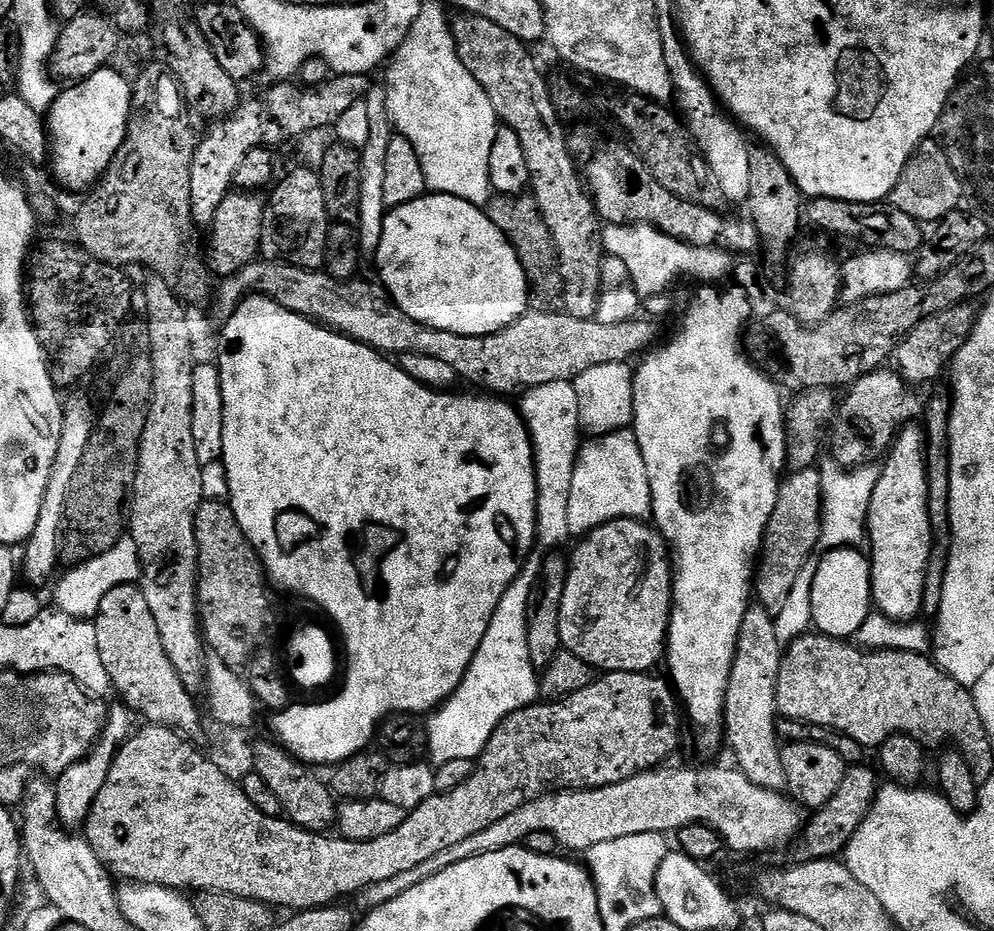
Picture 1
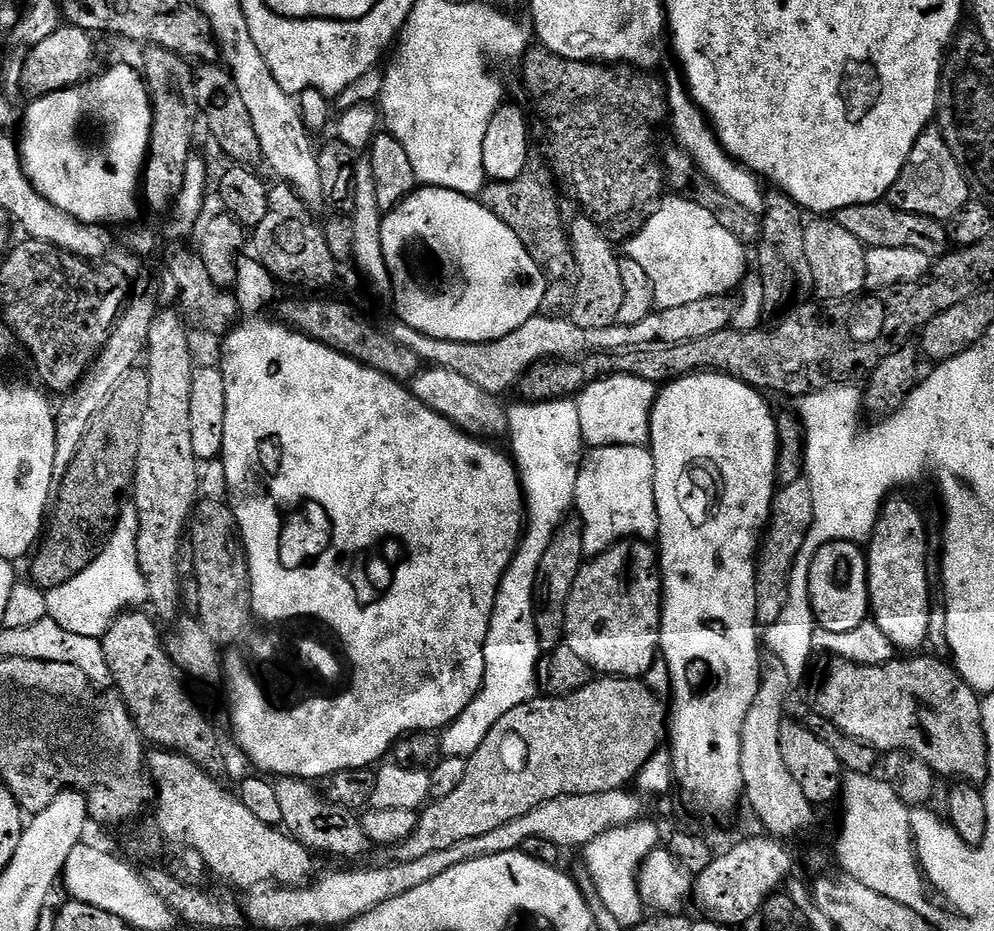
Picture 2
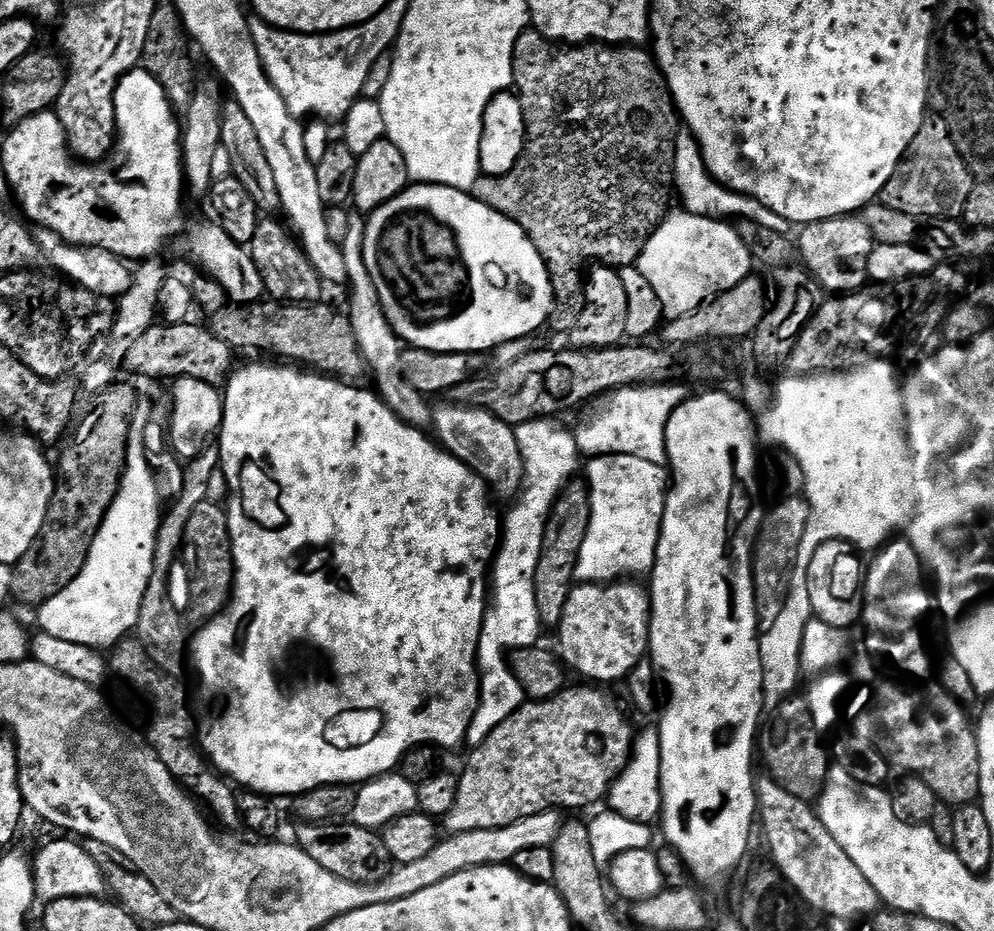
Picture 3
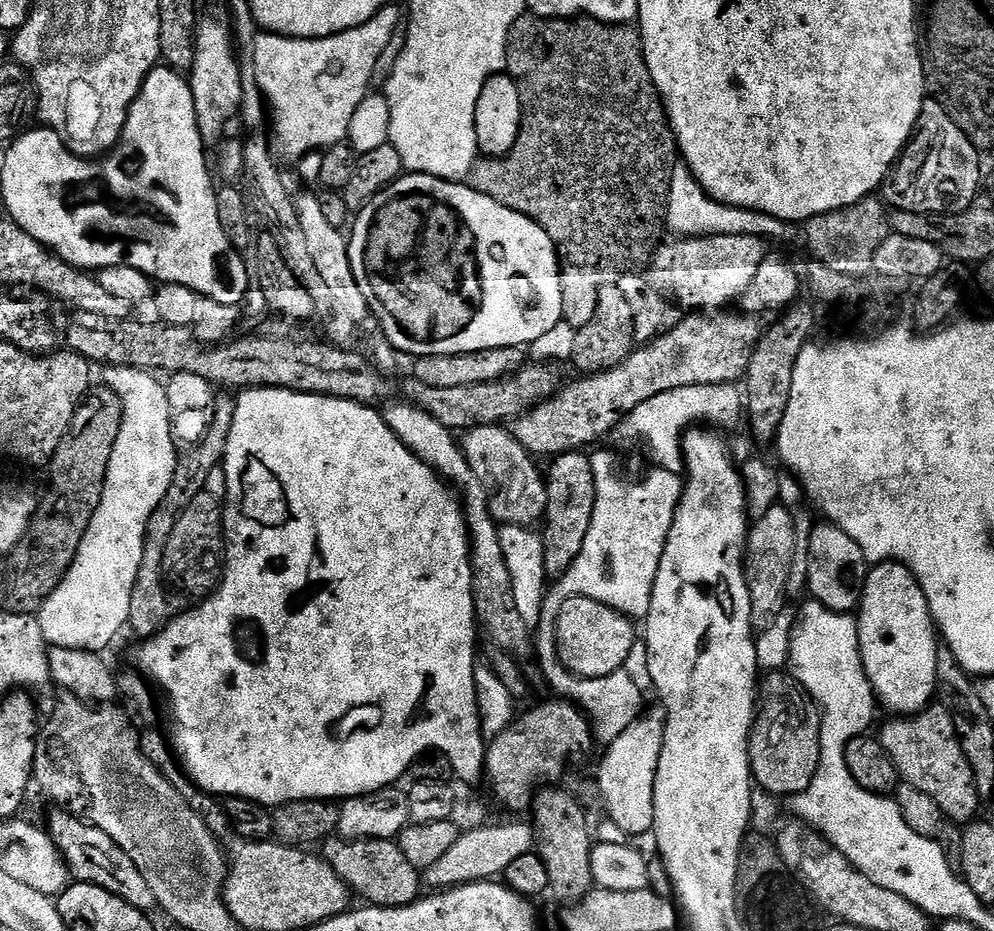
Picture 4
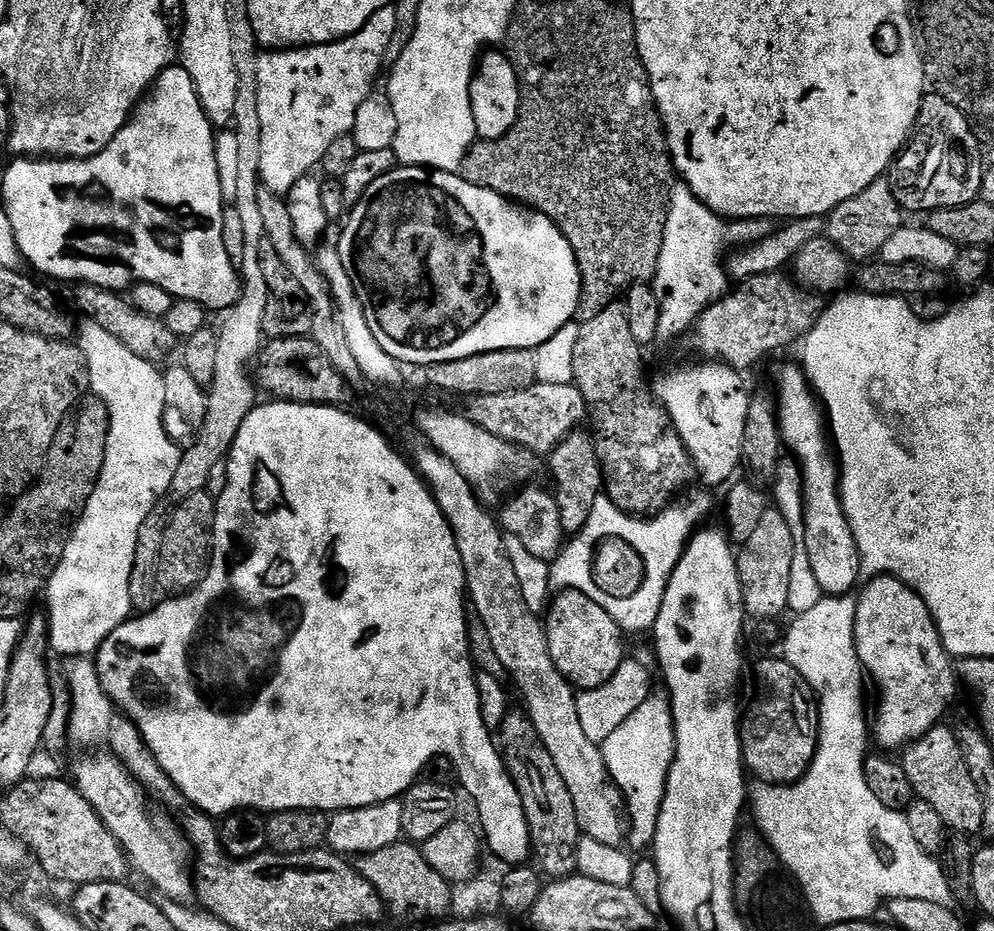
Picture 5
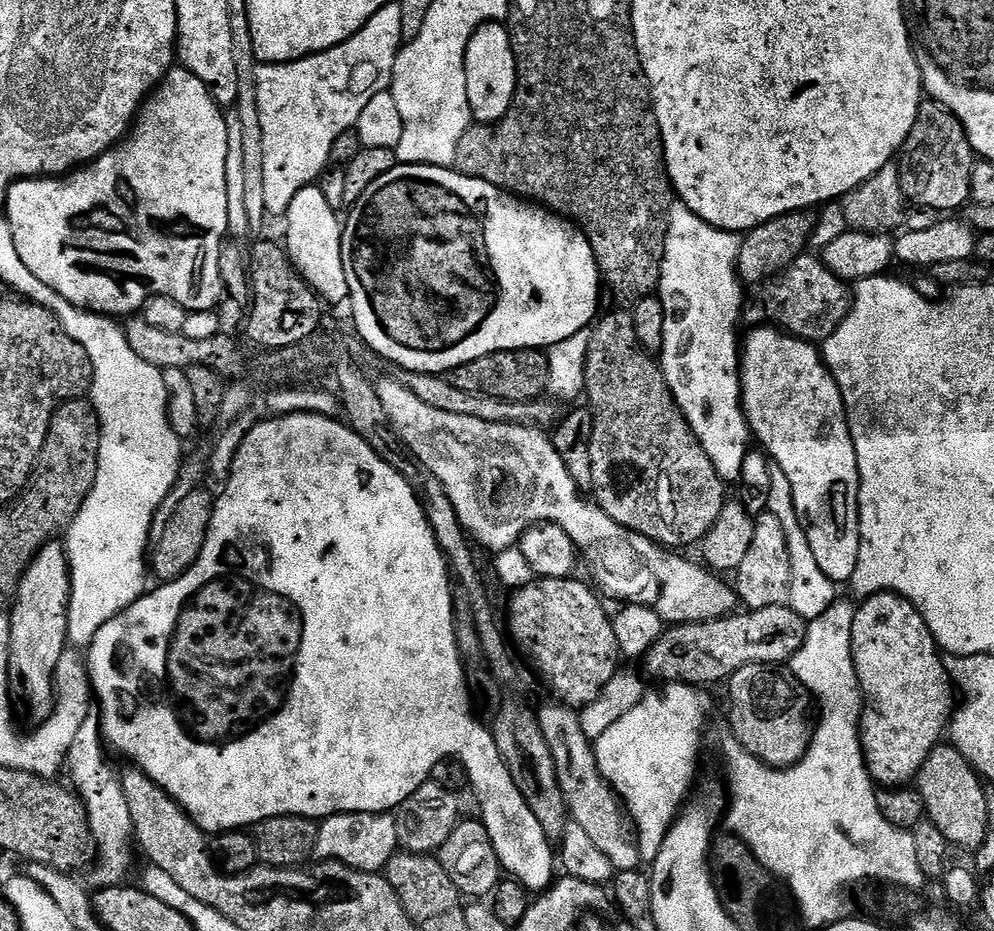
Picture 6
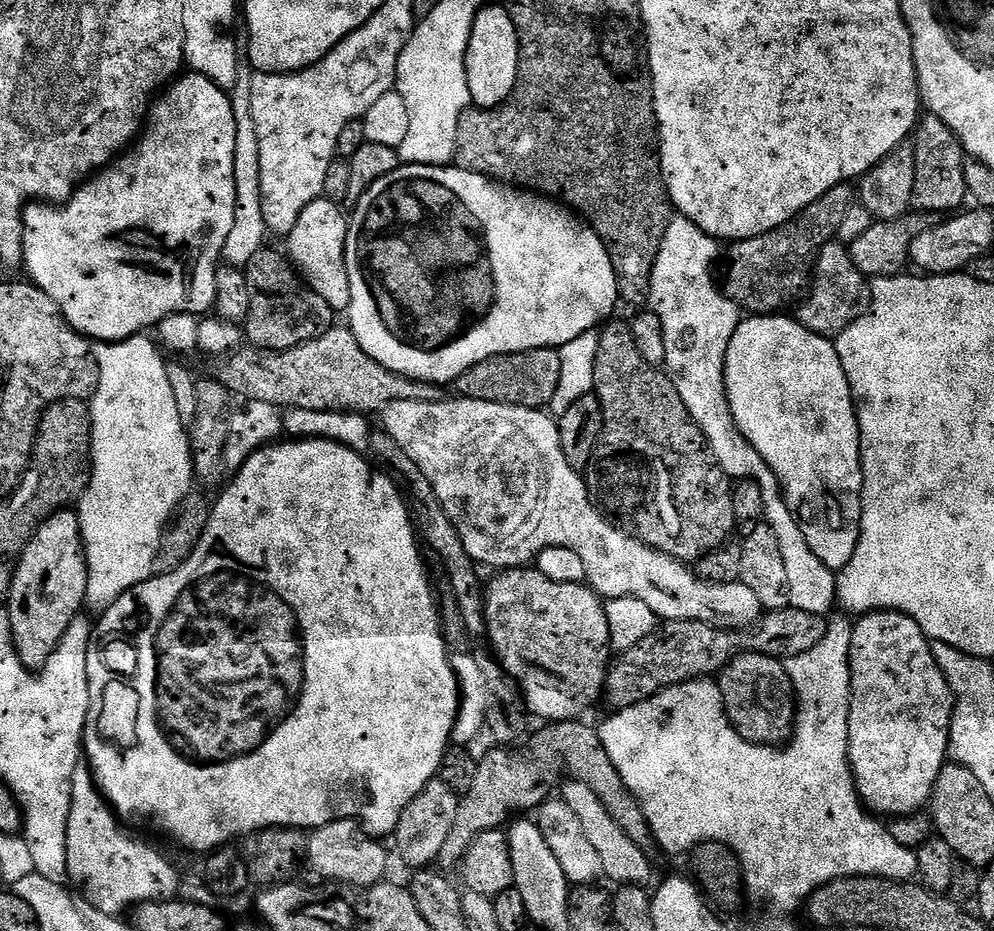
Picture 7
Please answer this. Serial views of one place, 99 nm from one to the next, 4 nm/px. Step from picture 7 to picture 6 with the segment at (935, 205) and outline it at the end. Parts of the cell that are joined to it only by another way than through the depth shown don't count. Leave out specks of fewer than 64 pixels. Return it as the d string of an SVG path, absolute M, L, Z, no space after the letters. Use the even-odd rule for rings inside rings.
M931 98L925 99L923 103L921 103L920 109L918 110L918 118L914 122L914 126L910 130L910 134L906 138L906 142L904 143L904 147L900 149L898 153L898 167L900 170L900 177L902 178L902 194L904 195L905 201L909 205L917 204L920 208L933 208L934 211L940 212L936 214L952 214L952 212L957 208L957 210L963 209L965 205L969 203L972 199L972 195L970 194L970 174L974 170L974 166L976 165L978 157L975 152L973 152L972 147L970 146L970 142L968 141L968 135L966 134L966 130L962 126L962 122L958 119L954 113L951 112L949 108L946 106L942 106L936 100Z

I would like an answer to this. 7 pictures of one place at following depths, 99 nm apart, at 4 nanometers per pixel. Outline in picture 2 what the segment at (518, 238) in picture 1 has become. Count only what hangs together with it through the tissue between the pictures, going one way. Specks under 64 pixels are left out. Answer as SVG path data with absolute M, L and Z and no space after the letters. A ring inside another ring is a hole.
M528 179L485 183L482 203L507 228L512 229L519 236L524 247L532 253L537 265L542 266L549 277L556 276L560 272L560 264L569 263L570 244L566 236L560 233L560 220L556 217L555 210L550 205L544 204L543 186L536 180Z

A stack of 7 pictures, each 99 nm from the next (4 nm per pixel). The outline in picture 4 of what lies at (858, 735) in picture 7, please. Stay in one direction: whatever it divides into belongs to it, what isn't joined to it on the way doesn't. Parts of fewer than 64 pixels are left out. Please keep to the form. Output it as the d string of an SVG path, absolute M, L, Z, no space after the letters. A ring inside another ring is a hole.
M889 562L867 569L858 621L861 660L873 692L888 714L914 716L929 707L938 696L938 629L922 586L905 564Z

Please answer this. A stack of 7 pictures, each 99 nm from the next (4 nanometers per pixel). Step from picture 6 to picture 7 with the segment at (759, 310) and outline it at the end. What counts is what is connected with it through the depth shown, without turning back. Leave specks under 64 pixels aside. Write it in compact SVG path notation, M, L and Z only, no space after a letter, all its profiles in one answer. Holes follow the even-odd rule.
M833 242L822 246L810 277L810 291L795 309L794 316L802 326L806 326L806 330L819 336L835 338L865 312L869 299L869 281L860 273L858 266L854 266L849 245L844 242Z

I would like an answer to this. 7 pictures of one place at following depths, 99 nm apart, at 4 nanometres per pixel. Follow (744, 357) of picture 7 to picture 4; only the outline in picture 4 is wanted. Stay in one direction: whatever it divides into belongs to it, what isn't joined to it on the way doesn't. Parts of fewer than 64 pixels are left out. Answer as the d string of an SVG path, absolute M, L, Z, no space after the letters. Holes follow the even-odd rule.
M824 522L808 534L808 586L811 599L830 611L851 613L859 605L860 592L864 588L866 561L858 542L850 538L835 523Z

